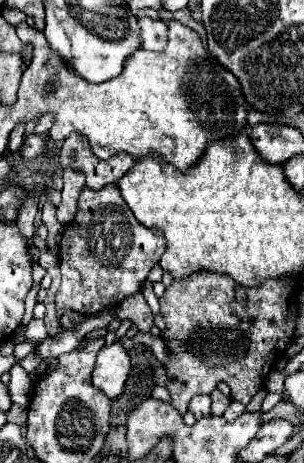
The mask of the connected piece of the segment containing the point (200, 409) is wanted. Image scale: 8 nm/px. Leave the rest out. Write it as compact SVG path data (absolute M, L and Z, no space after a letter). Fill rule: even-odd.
M197 394L192 397L190 405L188 405L188 411L192 411L192 415L196 419L200 417L208 417L210 415L211 398L207 394Z

